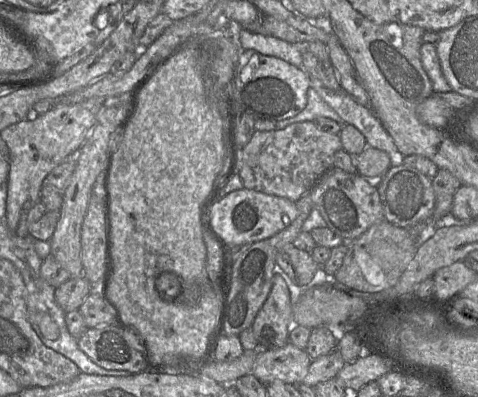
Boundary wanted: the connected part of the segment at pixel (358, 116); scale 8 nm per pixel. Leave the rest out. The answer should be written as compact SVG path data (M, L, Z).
M310 77L311 87L307 92L307 105L299 114L294 117L284 119L278 122L267 120L256 120L256 131L274 131L281 130L287 126L304 121L314 121L319 117L326 117L344 125L350 124L355 126L365 137L368 146L385 151L389 154L392 166L403 163L403 155L398 151L392 137L383 127L380 120L377 118L372 109L368 106L363 106L356 102L348 93L342 89L333 91L326 88L320 80L315 77Z

